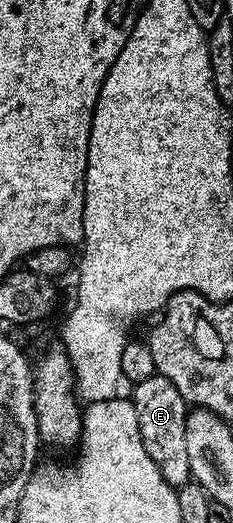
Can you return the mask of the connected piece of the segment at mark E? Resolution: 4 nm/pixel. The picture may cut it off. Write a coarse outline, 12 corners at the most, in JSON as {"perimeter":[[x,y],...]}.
{"perimeter":[[155,374],[132,387],[146,456],[174,488],[192,478],[189,403]]}

